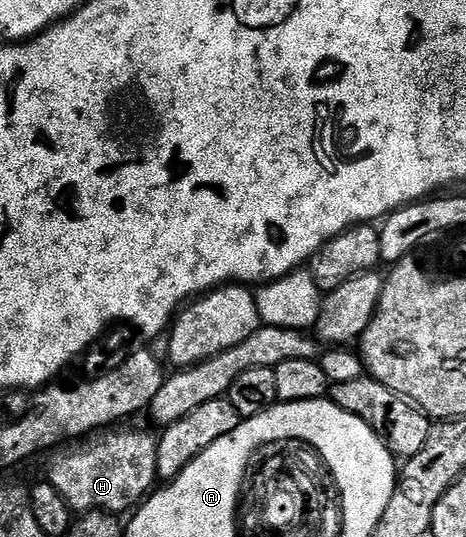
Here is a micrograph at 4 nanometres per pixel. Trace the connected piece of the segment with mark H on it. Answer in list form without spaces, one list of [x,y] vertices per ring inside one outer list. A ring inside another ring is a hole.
[[[129,425],[122,426],[120,429],[106,429],[100,433],[94,434],[88,441],[82,442],[80,446],[78,446],[82,446],[78,451],[69,451],[73,449],[58,450],[56,454],[52,456],[54,459],[49,463],[47,482],[51,485],[55,485],[55,489],[59,489],[59,493],[63,493],[63,501],[67,501],[67,505],[75,513],[84,513],[86,511],[107,511],[110,513],[122,513],[121,511],[126,511],[126,513],[132,512],[134,508],[136,508],[138,504],[140,504],[142,500],[154,490],[155,484],[158,482],[157,440],[158,436],[156,434],[152,435],[149,431],[132,431],[132,429],[129,428]]]

